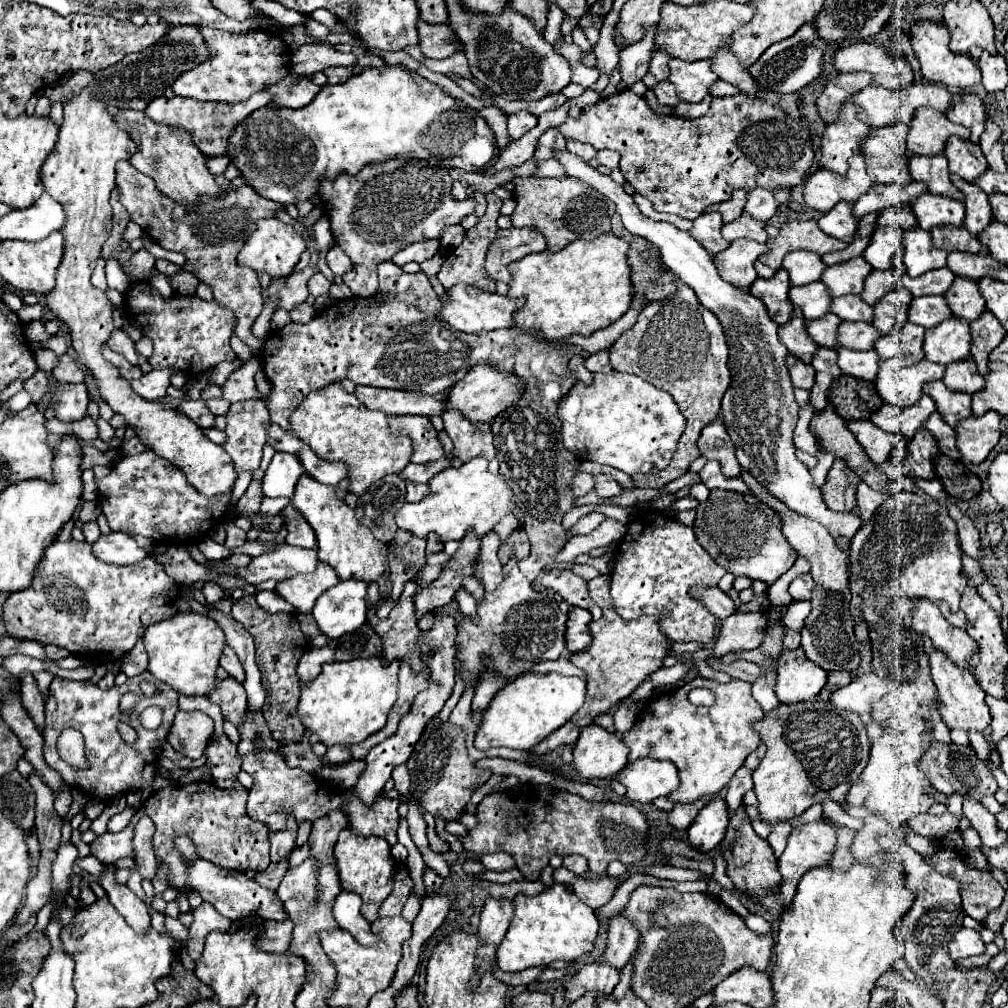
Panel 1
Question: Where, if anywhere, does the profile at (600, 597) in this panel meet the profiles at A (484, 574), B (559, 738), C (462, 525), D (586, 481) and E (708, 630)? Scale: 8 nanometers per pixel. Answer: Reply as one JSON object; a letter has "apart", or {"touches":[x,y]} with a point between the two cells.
{"A":"apart","B":{"touches":[607,619]},"C":"apart","D":"apart","E":{"touches":[610,589]}}

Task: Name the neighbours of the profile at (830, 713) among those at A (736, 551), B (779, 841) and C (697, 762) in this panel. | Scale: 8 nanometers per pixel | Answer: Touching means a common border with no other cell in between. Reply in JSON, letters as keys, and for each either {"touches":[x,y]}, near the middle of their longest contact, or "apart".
{"A":"apart","B":{"touches":[780,820]},"C":{"touches":[755,729]}}

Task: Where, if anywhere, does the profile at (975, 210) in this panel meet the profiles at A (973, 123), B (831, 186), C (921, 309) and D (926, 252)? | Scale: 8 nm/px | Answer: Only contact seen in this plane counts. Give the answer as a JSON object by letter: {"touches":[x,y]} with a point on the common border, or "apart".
{"A":"apart","B":"apart","C":"apart","D":"apart"}

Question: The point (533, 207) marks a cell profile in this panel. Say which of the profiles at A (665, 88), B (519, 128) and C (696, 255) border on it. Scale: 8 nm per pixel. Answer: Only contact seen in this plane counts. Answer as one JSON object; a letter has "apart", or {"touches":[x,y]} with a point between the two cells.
{"A":"apart","B":"apart","C":{"touches":[594,189]}}

